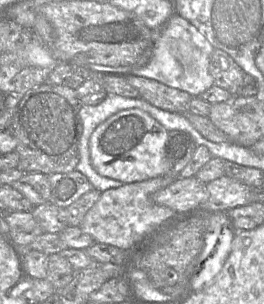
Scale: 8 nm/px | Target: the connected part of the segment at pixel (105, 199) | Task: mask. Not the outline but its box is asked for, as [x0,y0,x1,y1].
[80,176,176,250]

